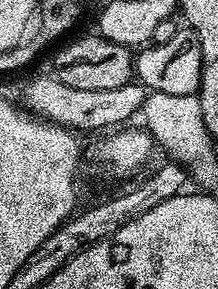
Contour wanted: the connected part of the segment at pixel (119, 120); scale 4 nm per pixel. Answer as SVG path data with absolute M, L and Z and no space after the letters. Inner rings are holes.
M46 76L35 79L26 88L23 106L30 114L36 114L57 126L68 126L74 132L105 132L110 128L124 127L128 118L136 119L141 113L141 105L145 103L146 93L145 87L136 81L128 82L121 88L106 88L95 92L95 88L67 88L67 84L63 84L58 78Z

